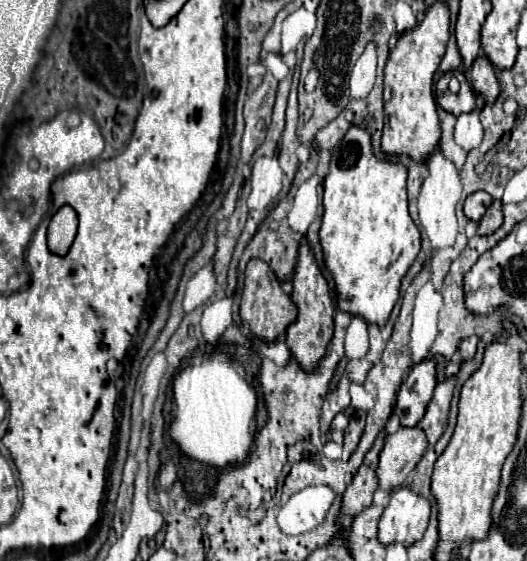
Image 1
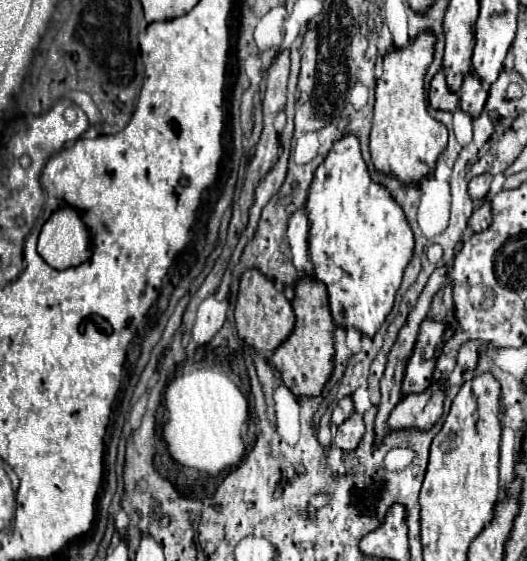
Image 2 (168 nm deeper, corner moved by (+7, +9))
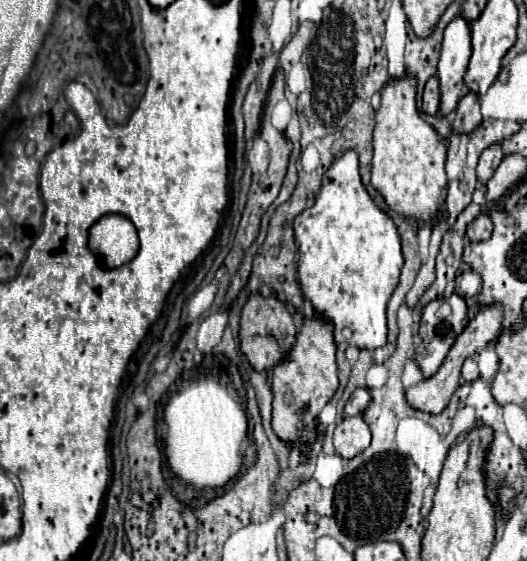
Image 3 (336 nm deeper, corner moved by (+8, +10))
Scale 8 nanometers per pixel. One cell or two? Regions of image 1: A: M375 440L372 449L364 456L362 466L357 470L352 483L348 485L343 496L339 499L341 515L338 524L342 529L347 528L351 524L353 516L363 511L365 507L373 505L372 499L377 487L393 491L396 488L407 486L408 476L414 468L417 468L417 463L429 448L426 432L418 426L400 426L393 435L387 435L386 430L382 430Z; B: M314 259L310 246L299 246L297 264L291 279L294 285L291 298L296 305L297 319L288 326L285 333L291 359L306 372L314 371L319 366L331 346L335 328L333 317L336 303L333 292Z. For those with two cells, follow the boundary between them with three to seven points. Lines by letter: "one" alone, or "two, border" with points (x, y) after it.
A: two, border (387, 435), (384, 438), (376, 467), (379, 486)
B: one

